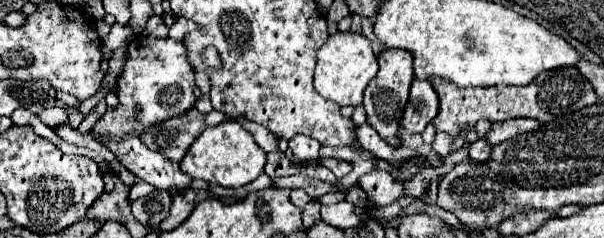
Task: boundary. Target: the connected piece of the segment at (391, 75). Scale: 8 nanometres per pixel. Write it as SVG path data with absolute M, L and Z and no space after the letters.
M386 48L384 52L378 54L378 64L380 70L376 74L376 78L372 78L372 82L366 86L364 90L364 108L368 114L368 124L390 144L390 146L400 146L398 136L398 128L400 128L400 114L404 112L406 100L408 100L408 92L410 92L410 84L414 80L414 70L412 70L412 54L408 54L408 50L392 50Z

